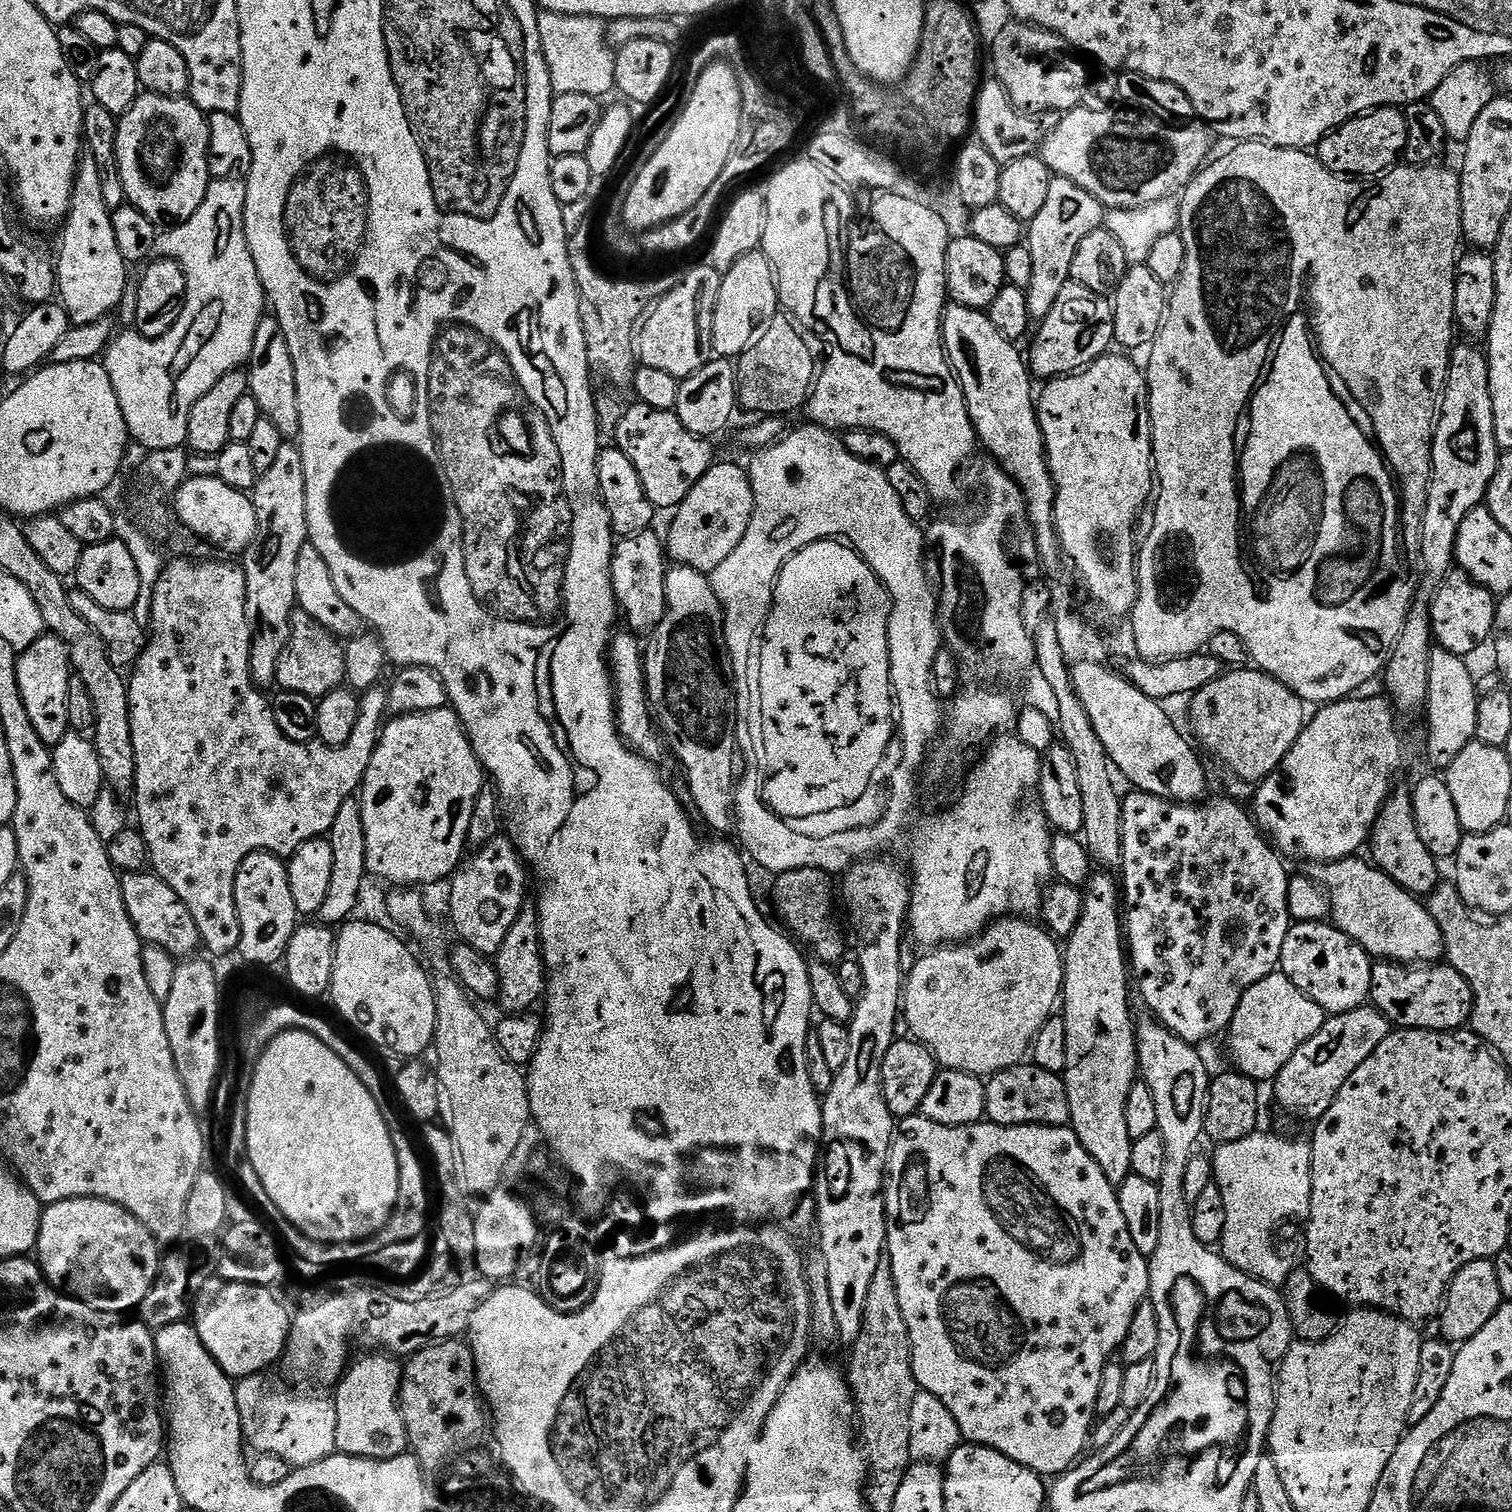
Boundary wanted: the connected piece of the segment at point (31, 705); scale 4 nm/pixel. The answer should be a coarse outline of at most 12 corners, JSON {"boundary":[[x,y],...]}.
{"boundary":[[45,634],[19,653],[18,690],[42,742],[70,730],[68,647]]}

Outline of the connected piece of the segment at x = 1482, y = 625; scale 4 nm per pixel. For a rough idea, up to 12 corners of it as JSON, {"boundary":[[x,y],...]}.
{"boundary":[[1459,570],[1430,600],[1435,643],[1468,658],[1489,643],[1497,597]]}

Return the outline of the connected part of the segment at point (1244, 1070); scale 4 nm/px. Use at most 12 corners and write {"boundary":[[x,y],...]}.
{"boundary":[[1283,972],[1242,994],[1235,1071],[1275,1081],[1326,1014]]}

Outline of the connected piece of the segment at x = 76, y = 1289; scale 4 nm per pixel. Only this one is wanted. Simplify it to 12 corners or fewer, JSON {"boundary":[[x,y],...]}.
{"boundary":[[97,1196],[47,1205],[34,1249],[53,1288],[139,1309],[161,1245]]}

